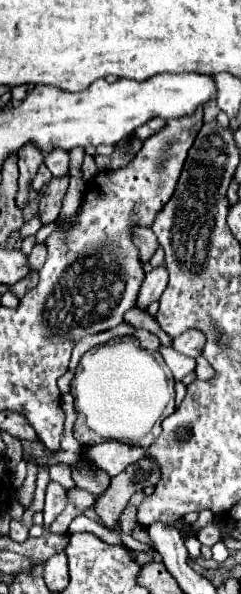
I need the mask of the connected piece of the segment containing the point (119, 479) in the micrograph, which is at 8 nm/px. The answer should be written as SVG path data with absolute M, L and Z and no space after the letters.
M142 457L140 461L128 465L120 475L112 477L110 489L96 501L96 513L108 527L118 525L118 517L126 507L128 499L148 485L156 485L160 481L160 467L152 457Z

